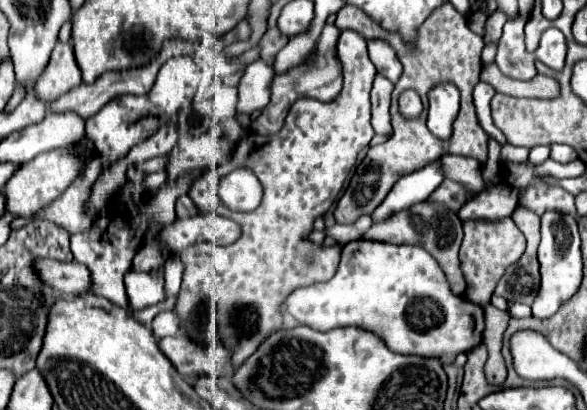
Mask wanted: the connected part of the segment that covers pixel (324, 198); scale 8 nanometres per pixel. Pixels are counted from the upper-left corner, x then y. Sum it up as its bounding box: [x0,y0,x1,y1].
[175,30,395,366]

